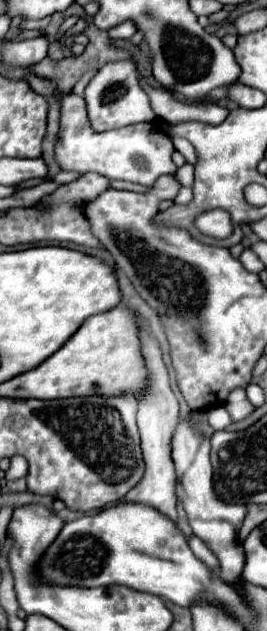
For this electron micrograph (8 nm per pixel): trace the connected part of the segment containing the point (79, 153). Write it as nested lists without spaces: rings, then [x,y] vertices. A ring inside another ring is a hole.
[[[77,95],[63,97],[61,129],[59,129],[59,139],[55,143],[55,161],[63,171],[77,171],[79,175],[95,171],[109,179],[123,179],[151,187],[159,175],[177,171],[177,165],[171,159],[173,151],[175,147],[169,135],[165,135],[157,127],[155,133],[153,129],[145,131],[143,123],[127,125],[125,129],[93,133],[93,127],[89,125],[89,117],[87,117],[85,99]],[[153,135],[155,135],[155,143],[153,143]]]

